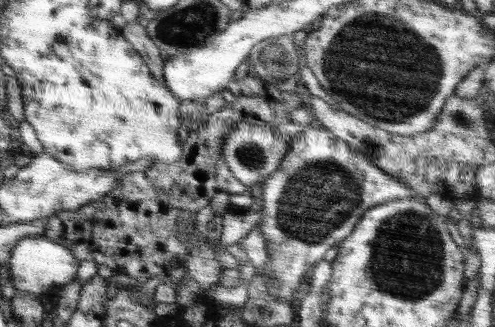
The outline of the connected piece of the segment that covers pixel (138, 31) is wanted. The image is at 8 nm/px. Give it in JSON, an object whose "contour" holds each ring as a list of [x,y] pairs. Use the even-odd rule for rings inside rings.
{"contour":[[[137,19],[127,22],[120,29],[120,32],[132,44],[132,48],[144,59],[154,78],[158,82],[164,83],[163,66],[165,62],[158,47],[148,37],[147,29],[142,26],[142,23],[138,22]]]}

